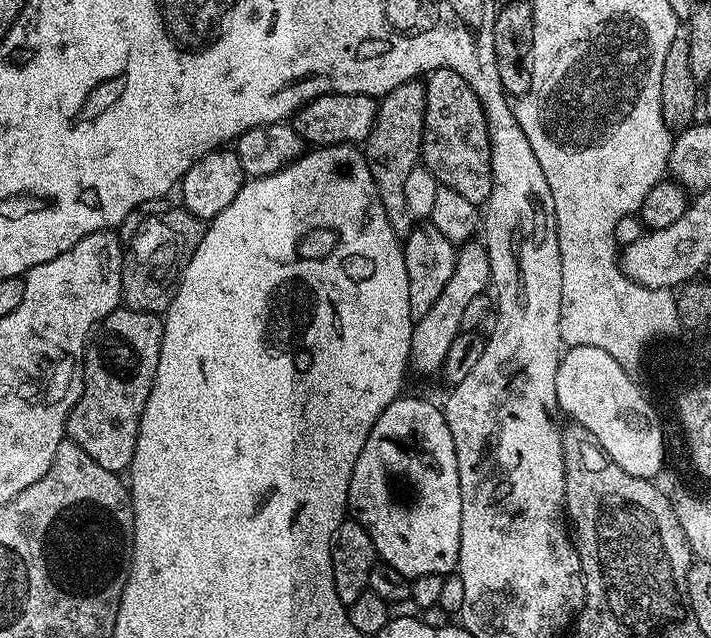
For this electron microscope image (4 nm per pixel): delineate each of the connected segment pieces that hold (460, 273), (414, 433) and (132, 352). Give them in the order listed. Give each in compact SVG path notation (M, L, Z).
M473 238L459 245L450 282L446 282L446 286L442 286L442 294L434 298L434 306L430 306L430 310L426 310L426 314L412 325L408 367L415 375L416 372L420 376L432 376L435 372L437 375L443 369L446 354L450 354L450 345L462 330L462 313L474 298L489 291L491 283L490 258L483 243Z
M401 395L374 422L358 462L350 474L348 512L370 534L376 555L398 574L415 578L422 574L445 577L457 571L460 562L460 535L462 534L462 490L458 482L458 458L454 438L443 411L428 400Z
M121 306L102 321L103 328L104 344L93 343L85 351L82 391L68 414L66 436L82 446L102 470L118 473L132 466L142 410L146 410L146 398L150 398L158 370L164 321L157 313L135 312L130 307Z

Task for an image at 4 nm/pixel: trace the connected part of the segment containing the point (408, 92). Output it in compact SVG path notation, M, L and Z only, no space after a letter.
M417 78L410 82L402 82L402 86L379 97L376 121L368 139L362 144L364 157L368 160L370 174L374 178L376 193L386 210L386 218L394 234L401 238L407 238L414 227L410 206L406 206L406 177L412 168L421 163L420 147L426 118L424 86L425 81Z

